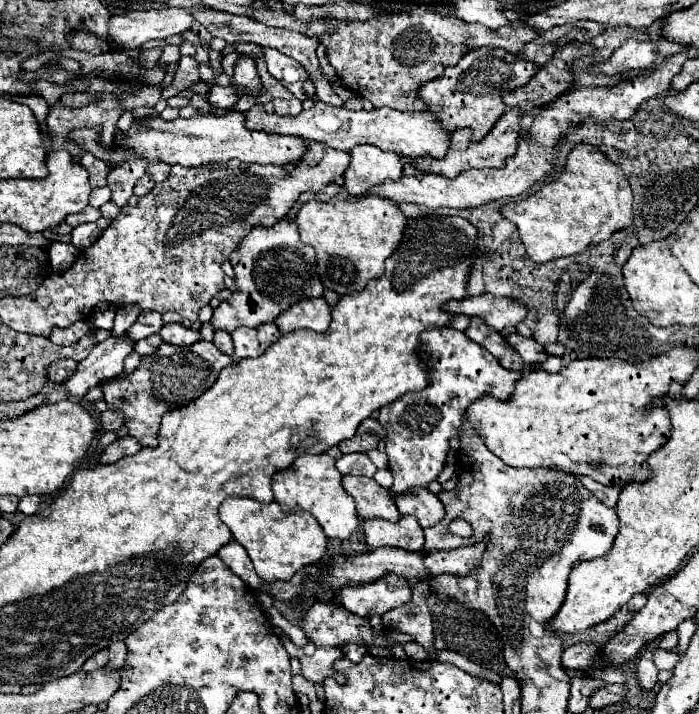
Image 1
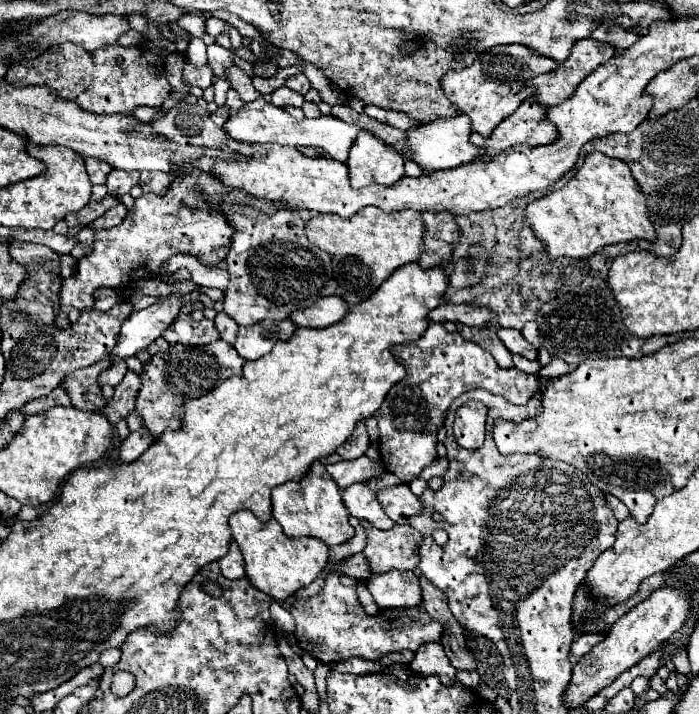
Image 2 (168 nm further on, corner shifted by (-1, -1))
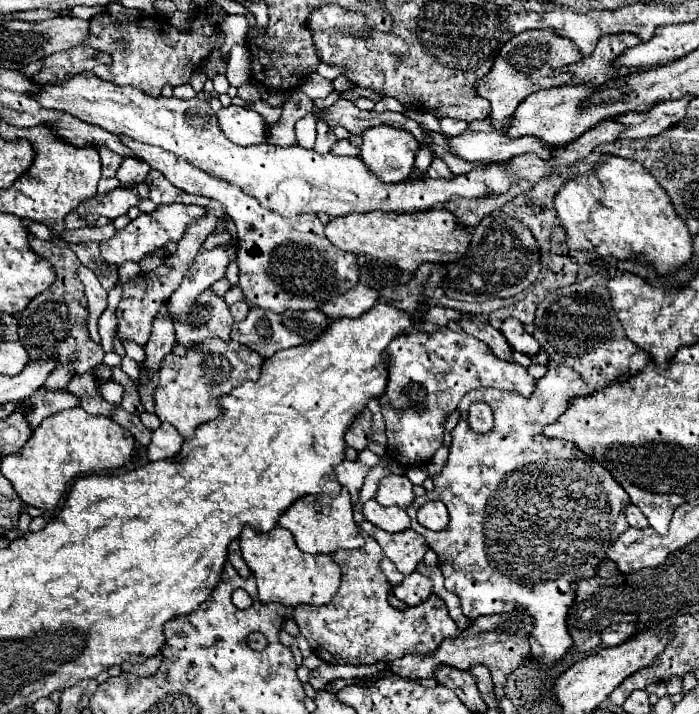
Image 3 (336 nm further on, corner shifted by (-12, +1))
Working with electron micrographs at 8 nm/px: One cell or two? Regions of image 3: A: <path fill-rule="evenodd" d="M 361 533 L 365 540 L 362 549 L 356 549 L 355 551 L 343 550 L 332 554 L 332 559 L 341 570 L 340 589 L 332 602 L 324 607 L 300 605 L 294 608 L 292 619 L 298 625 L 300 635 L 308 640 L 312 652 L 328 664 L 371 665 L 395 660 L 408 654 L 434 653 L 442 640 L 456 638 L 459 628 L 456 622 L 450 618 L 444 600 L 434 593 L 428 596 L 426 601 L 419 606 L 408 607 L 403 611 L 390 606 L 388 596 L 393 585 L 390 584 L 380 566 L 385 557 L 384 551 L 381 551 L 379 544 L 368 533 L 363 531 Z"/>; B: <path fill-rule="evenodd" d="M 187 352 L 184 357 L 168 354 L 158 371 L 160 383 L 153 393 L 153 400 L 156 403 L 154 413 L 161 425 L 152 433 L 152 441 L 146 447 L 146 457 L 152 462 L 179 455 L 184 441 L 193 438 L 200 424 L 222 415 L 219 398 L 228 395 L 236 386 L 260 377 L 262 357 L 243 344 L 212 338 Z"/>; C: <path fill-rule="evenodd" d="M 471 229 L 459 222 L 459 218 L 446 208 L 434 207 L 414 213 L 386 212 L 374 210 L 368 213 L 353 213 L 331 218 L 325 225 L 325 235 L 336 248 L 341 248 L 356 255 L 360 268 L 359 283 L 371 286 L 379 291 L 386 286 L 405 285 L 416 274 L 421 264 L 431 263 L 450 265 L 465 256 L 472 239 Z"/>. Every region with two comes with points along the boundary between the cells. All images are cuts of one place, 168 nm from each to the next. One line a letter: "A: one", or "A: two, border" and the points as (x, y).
A: one
B: two, border (161, 423), (169, 423), (185, 440)
C: one

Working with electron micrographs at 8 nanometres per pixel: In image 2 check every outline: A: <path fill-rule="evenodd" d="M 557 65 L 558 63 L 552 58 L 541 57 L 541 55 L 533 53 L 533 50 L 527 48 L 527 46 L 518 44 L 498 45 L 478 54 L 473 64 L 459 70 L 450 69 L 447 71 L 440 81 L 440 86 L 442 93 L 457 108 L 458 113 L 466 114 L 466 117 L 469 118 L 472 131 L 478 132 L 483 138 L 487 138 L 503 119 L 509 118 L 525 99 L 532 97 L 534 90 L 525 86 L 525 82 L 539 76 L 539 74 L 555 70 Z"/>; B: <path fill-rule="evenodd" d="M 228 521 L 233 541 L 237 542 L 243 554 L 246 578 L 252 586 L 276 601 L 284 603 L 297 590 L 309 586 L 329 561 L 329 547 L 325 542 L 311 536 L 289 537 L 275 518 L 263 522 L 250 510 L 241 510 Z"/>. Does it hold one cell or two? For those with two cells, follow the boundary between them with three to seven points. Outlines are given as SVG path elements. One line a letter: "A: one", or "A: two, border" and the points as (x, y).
A: one
B: one

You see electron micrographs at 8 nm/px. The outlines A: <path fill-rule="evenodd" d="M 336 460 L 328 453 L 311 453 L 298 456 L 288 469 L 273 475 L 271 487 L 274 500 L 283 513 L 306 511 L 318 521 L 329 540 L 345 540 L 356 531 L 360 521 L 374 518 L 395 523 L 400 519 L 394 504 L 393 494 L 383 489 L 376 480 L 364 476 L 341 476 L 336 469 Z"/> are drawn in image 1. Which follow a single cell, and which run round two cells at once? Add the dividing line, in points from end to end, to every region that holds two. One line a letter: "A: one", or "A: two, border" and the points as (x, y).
A: two, border (343, 476), (341, 478), (341, 486), (352, 498), (355, 513), (360, 520)

